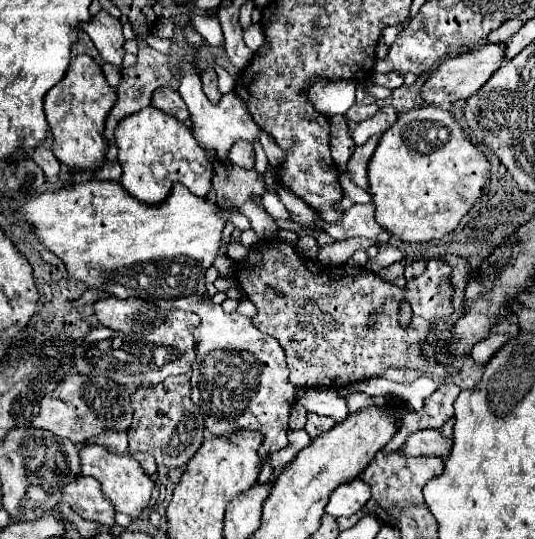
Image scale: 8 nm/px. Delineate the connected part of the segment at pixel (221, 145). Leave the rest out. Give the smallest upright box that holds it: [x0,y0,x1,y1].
[180,55,260,167]

